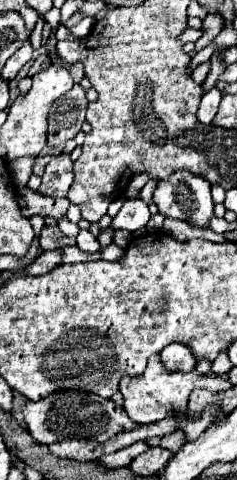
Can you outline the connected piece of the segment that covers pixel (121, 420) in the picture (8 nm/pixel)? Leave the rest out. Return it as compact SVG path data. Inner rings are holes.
M60 392L58 396L48 394L46 398L38 402L26 400L22 406L22 414L26 420L26 428L40 444L54 444L62 442L64 438L76 438L76 440L96 440L106 442L112 436L116 436L122 430L132 430L136 424L126 416L126 410L118 404L114 404L108 398L102 398L92 392Z

